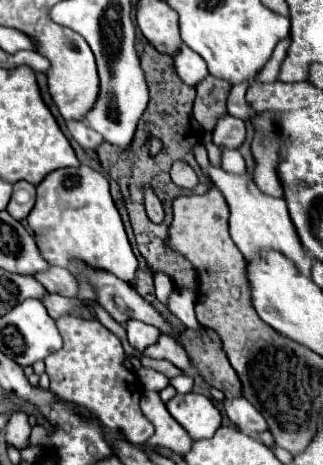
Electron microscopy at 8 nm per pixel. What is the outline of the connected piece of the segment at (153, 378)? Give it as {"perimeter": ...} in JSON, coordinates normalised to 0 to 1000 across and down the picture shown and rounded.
{"perimeter":[[[437,789],[424,798],[424,811],[443,824],[443,832],[461,837],[461,841],[498,841],[523,824],[523,815],[505,802],[492,802],[480,794],[461,794],[461,789]]]}

